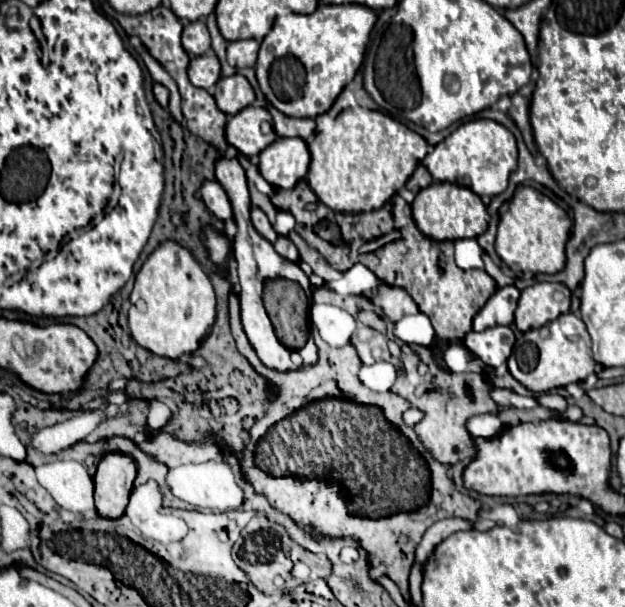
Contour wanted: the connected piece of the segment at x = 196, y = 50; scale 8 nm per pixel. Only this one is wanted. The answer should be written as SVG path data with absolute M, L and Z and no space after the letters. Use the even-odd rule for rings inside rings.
M198 19L194 23L184 25L182 47L186 49L190 59L196 59L196 57L200 57L200 55L210 51L212 41L210 41L210 33L208 33L208 27L206 27L204 19Z

